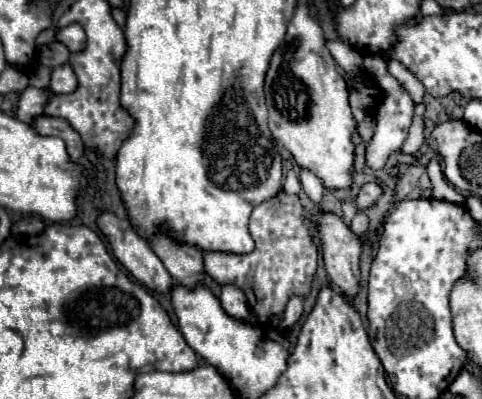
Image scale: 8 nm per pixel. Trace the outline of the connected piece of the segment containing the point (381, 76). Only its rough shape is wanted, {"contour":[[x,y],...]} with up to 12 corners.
{"contour":[[378,54],[364,66],[384,98],[366,150],[368,166],[382,168],[400,150],[416,102],[388,74]]}

